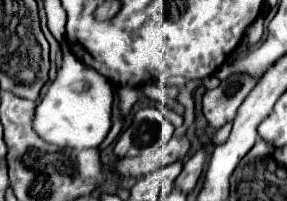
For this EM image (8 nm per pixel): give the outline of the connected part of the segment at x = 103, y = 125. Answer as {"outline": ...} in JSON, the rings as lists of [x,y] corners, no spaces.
{"outline":[[[64,55],[64,63],[58,69],[54,83],[36,105],[34,129],[52,145],[58,147],[100,147],[112,127],[112,83],[98,71],[90,69],[74,55]]]}

